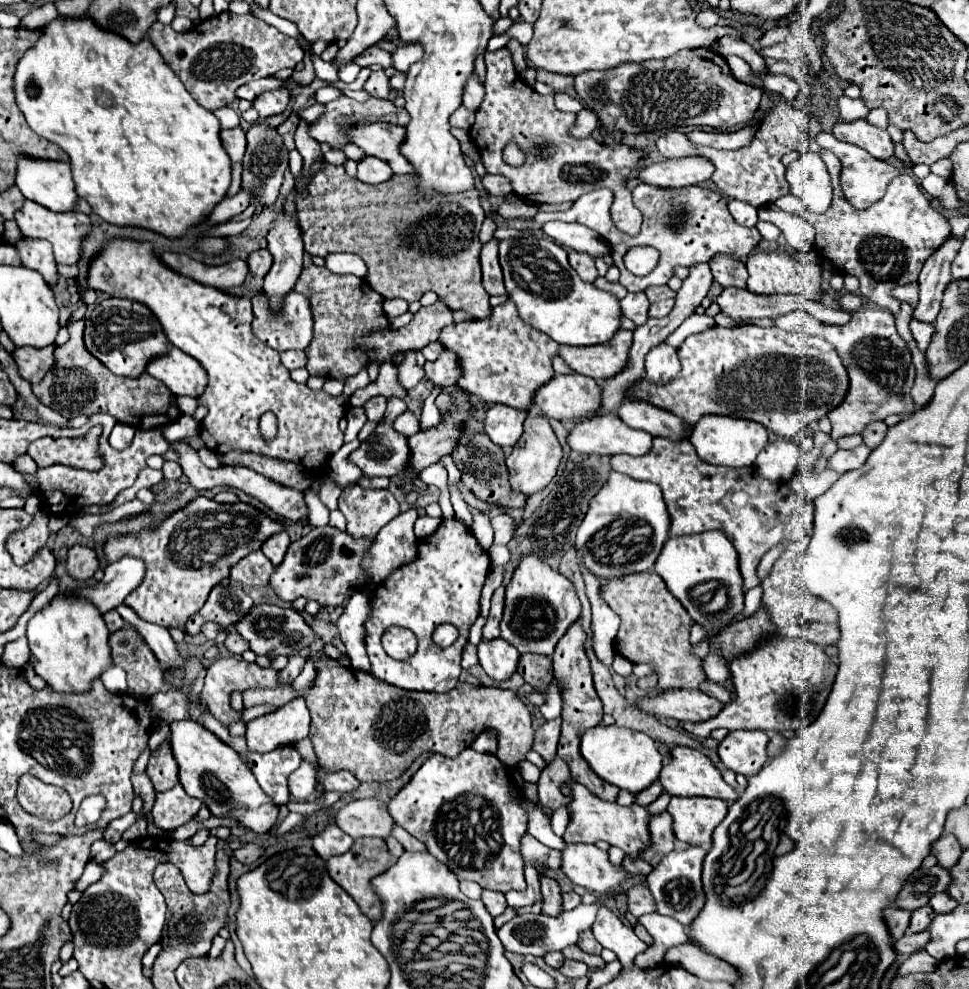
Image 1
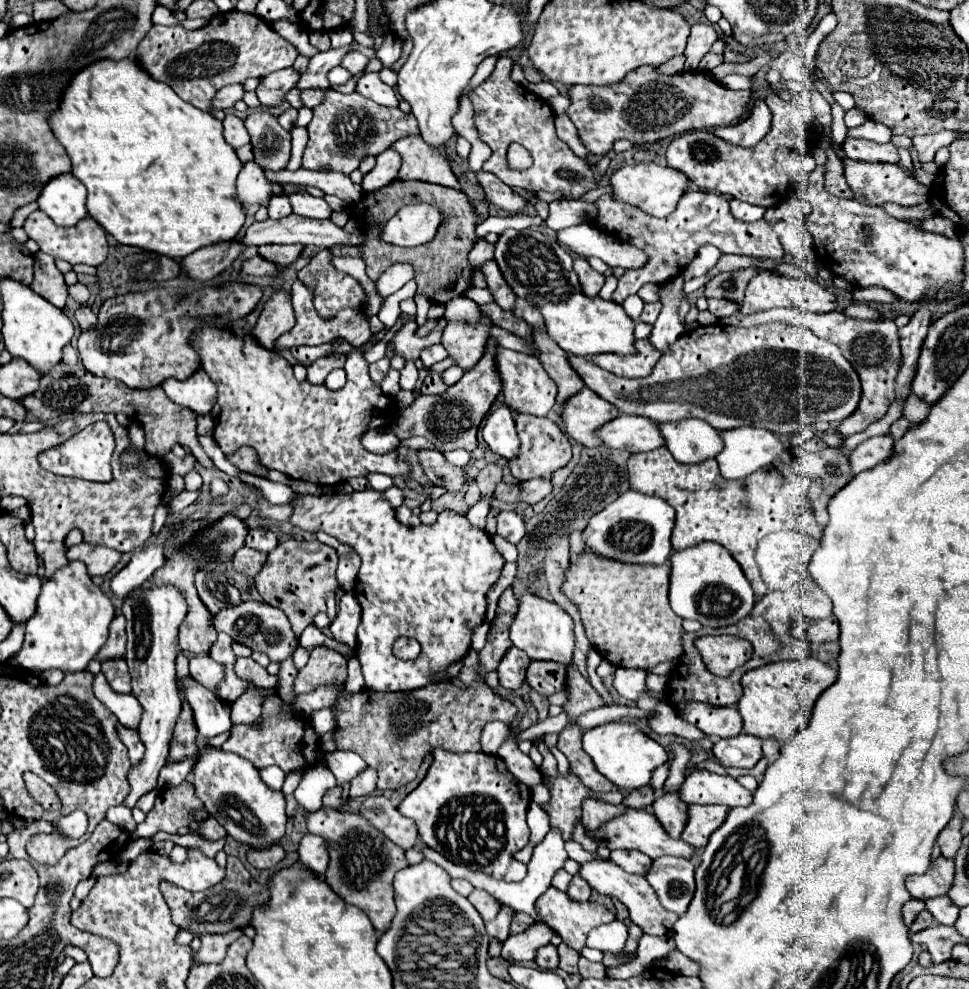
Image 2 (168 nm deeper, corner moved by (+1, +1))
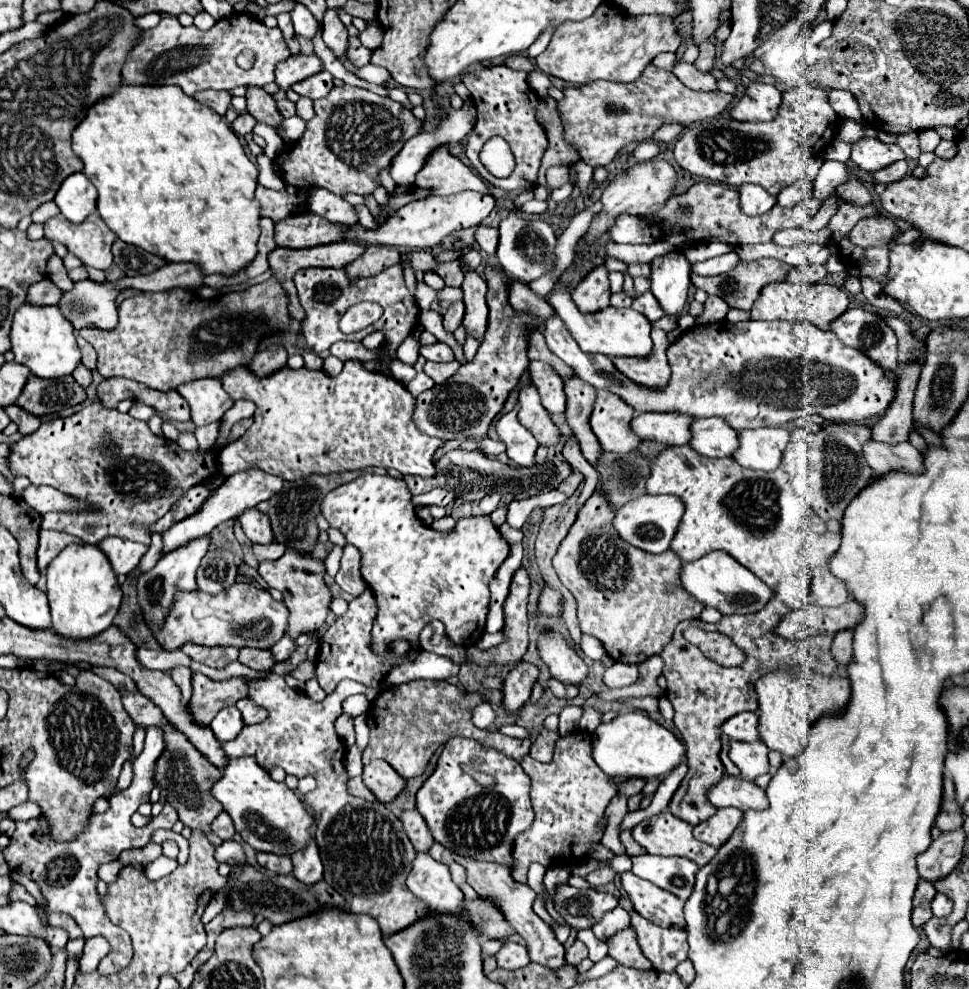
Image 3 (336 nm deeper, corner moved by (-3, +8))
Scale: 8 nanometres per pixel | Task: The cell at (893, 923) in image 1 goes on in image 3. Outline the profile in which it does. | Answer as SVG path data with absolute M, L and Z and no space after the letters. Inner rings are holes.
M920 879L920 881L918 881L918 889L916 889L916 893L914 893L914 899L912 899L912 901L914 901L914 907L918 907L920 903L926 903L926 901L932 901L934 895L936 895L934 885L928 883L928 881L924 881L924 879Z

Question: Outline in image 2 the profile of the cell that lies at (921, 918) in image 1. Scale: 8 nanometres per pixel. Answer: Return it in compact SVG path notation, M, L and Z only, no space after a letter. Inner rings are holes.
M922 910L922 912L916 916L916 920L912 922L910 932L912 932L912 934L916 934L916 932L920 932L920 930L924 930L924 928L930 928L932 924L936 924L934 916L932 916L928 910Z

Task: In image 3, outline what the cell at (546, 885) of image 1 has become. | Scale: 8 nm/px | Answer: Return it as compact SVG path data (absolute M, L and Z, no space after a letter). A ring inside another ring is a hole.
M570 885L556 887L554 909L566 923L570 923L574 931L590 929L606 911L612 911L614 907L618 907L618 899L610 893L600 893L594 889L574 889Z

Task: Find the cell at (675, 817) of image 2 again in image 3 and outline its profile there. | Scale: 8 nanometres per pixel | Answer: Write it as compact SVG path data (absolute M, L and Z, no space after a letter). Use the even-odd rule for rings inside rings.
M774 597L768 601L764 609L760 609L754 615L724 615L716 623L716 631L728 635L734 643L738 643L740 649L746 651L746 661L740 667L728 669L720 667L714 661L706 659L702 651L696 651L692 643L688 643L682 635L686 627L700 627L706 631L712 631L712 623L702 623L700 619L690 619L682 621L676 631L674 639L668 643L668 647L660 653L664 659L664 677L668 679L666 687L666 697L674 705L674 725L682 733L682 743L686 745L686 755L688 755L688 775L684 779L686 783L686 793L680 799L680 787L670 799L670 813L676 815L678 819L684 819L690 825L698 825L712 817L716 813L716 807L706 799L706 789L716 783L722 773L724 765L718 757L720 753L720 731L718 727L732 715L752 709L756 711L758 699L754 693L754 681L768 671L774 671L778 667L802 667L802 669L812 669L822 675L834 675L838 669L838 663L830 655L830 643L832 635L816 635L808 637L804 641L796 641L796 653L792 653L792 641L782 639L780 635L774 633L776 627L776 607L774 607Z

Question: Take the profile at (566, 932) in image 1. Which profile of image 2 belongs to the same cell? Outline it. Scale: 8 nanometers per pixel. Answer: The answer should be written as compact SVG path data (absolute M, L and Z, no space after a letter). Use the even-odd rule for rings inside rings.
M534 924L526 928L518 936L510 936L502 946L502 958L508 962L528 962L534 960L536 948L542 944L548 944L552 938L552 930L544 924Z

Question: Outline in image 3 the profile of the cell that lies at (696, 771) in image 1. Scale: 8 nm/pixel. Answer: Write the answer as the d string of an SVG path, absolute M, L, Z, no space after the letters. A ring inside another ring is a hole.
M724 775L716 785L710 785L708 801L714 807L736 807L740 811L768 807L764 789L760 789L754 781L744 781L734 775Z

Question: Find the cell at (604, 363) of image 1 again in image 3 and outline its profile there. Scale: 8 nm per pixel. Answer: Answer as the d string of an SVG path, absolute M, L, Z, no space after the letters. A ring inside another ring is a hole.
M652 329L652 341L654 349L648 357L614 357L612 363L628 379L640 385L664 387L670 377L670 367L666 361L666 349L670 347L668 335L660 329Z

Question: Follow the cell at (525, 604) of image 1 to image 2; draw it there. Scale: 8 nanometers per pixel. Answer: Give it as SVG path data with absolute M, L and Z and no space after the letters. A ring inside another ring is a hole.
M524 592L516 620L510 626L512 644L524 650L530 660L552 660L568 666L572 662L574 652L574 622L572 618L554 602L538 598L534 592Z

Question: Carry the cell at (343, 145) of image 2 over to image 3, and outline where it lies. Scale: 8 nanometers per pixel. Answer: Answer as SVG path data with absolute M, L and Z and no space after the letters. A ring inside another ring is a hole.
M352 85L332 87L326 97L314 101L314 111L316 115L308 121L304 137L296 141L296 145L290 149L290 159L282 165L282 179L290 189L290 195L270 193L266 187L256 189L260 213L270 217L274 223L298 211L306 211L310 197L308 189L312 187L324 187L336 195L348 191L358 195L372 193L380 185L378 171L390 165L392 157L402 149L404 141L424 131L424 121L414 117L412 109ZM374 105L386 111L388 117L380 117L376 121Z

